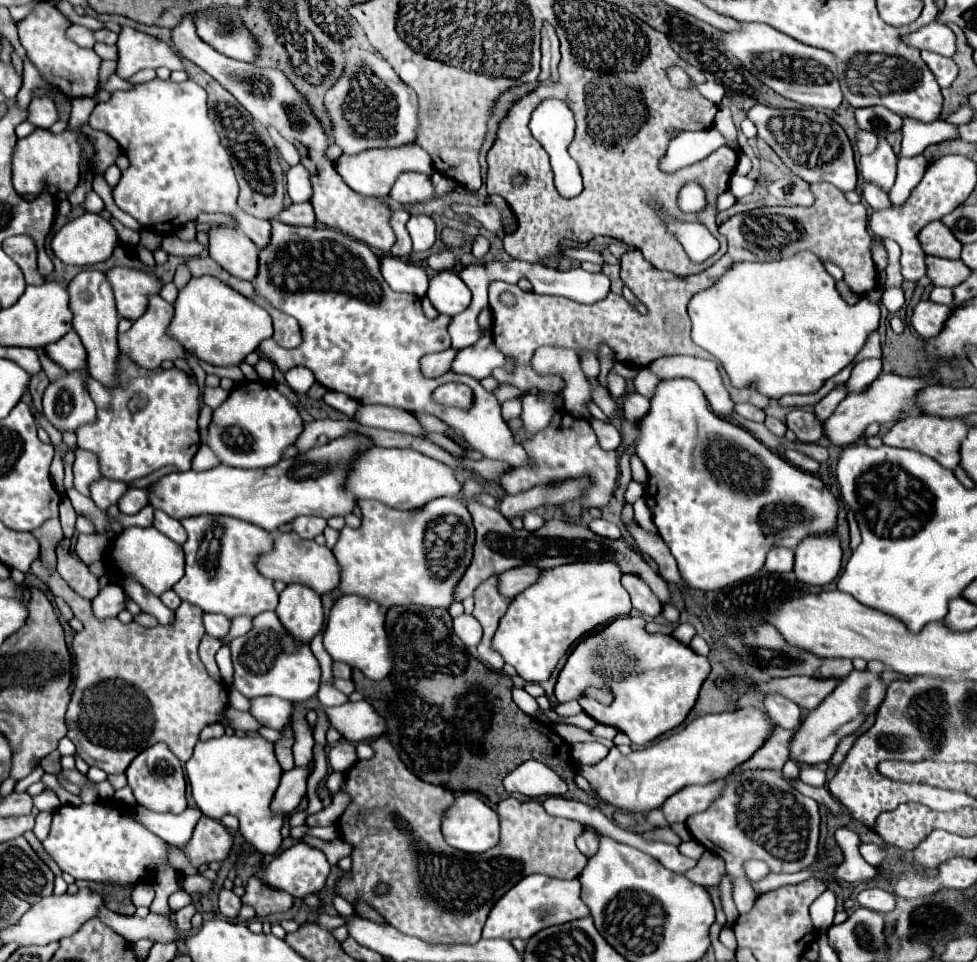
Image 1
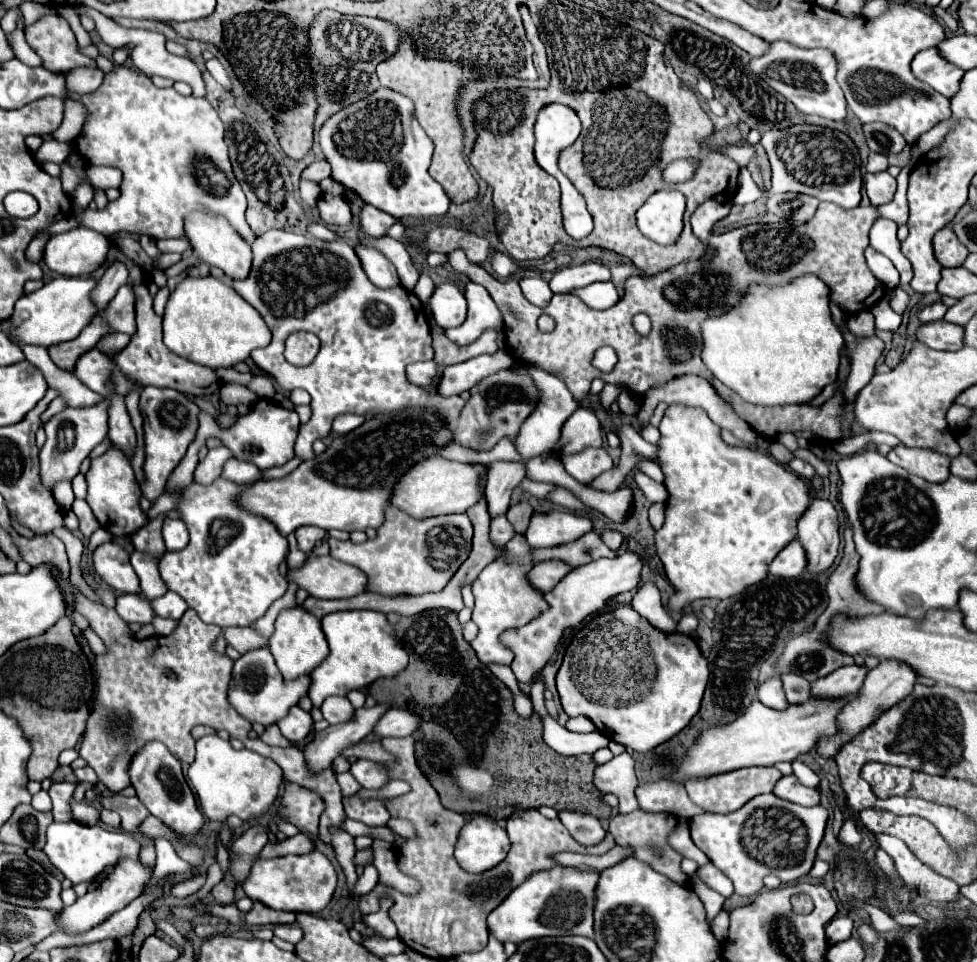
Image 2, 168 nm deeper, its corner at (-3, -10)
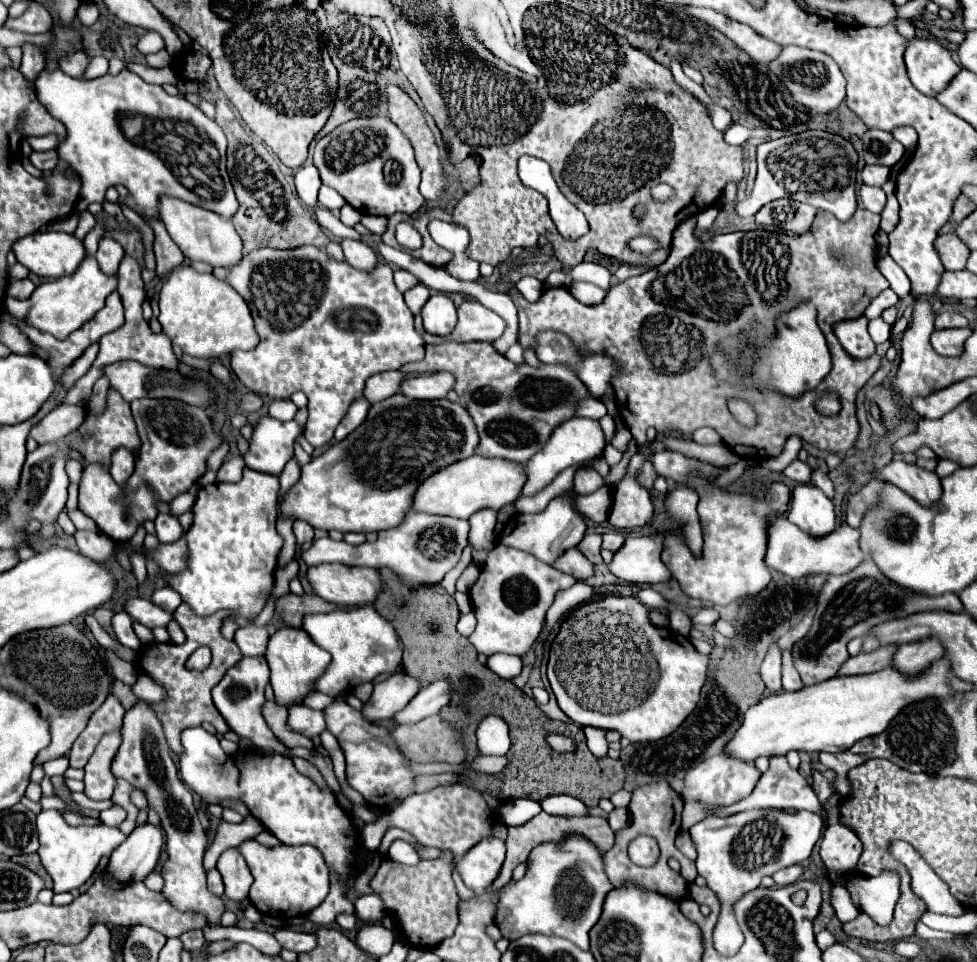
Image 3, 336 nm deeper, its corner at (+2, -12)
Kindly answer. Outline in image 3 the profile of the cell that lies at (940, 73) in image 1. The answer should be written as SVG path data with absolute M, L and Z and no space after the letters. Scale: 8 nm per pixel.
M913 38L907 42L903 56L913 86L927 96L937 96L961 70L961 66L953 62L949 50L933 38Z

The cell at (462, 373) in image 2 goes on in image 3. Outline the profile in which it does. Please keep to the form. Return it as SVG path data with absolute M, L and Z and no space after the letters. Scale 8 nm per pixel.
M449 372L407 376L399 386L399 392L415 400L437 400L437 398L445 398L447 392L453 388L453 384L455 378Z

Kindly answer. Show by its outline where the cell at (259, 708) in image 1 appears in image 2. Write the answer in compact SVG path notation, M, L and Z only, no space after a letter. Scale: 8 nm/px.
M292 706L282 722L278 722L278 728L284 738L288 738L290 742L298 742L304 740L312 730L312 718L300 706Z

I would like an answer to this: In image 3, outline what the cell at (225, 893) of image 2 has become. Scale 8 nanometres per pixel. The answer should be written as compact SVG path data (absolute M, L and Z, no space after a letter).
M213 868L207 872L207 886L215 896L223 896L223 880L219 876L219 870Z

